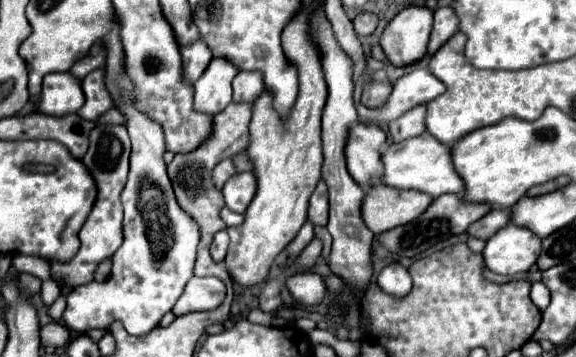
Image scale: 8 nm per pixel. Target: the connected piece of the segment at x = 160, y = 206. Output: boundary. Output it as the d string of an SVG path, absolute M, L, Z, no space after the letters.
M114 24L114 30L104 36L104 46L106 46L106 86L112 92L114 104L120 108L122 114L126 114L128 122L128 134L132 140L132 154L130 154L130 174L128 174L128 182L122 190L122 204L124 204L124 242L122 246L116 250L116 254L112 256L112 272L108 276L108 280L104 282L88 282L82 284L78 288L74 288L74 292L68 294L68 306L64 310L64 324L70 330L76 332L86 332L92 328L100 328L100 330L108 330L112 322L122 322L122 326L126 328L128 334L132 336L142 336L146 332L150 332L152 328L158 326L160 318L172 310L172 306L176 304L176 300L180 298L186 282L194 276L194 260L196 260L196 246L200 242L200 230L198 224L192 220L192 216L188 212L184 212L174 196L170 178L166 174L166 164L162 160L164 154L164 136L162 136L162 128L160 124L154 124L154 120L150 120L148 116L142 116L136 108L126 106L124 100L120 98L120 90L128 90L132 88L130 80L126 78L124 70L120 68L122 64L122 44L118 40L118 24Z

